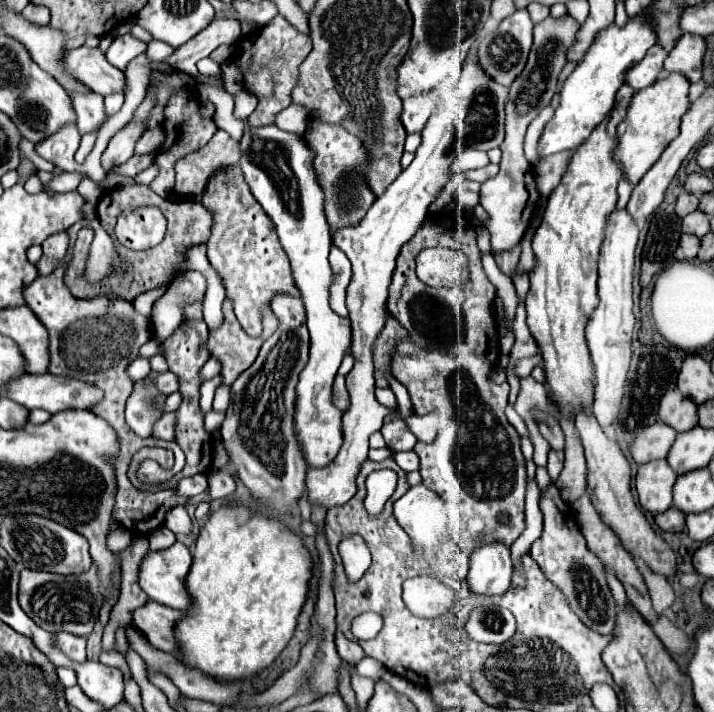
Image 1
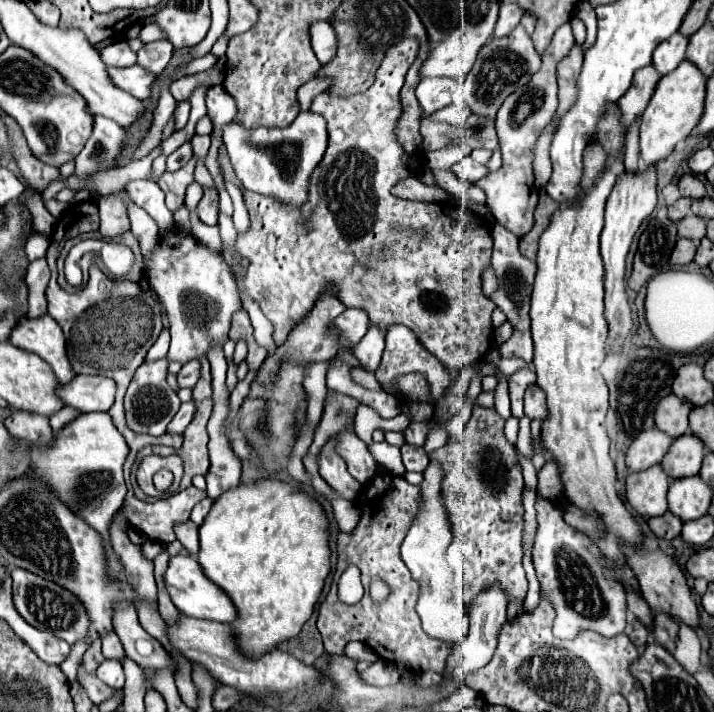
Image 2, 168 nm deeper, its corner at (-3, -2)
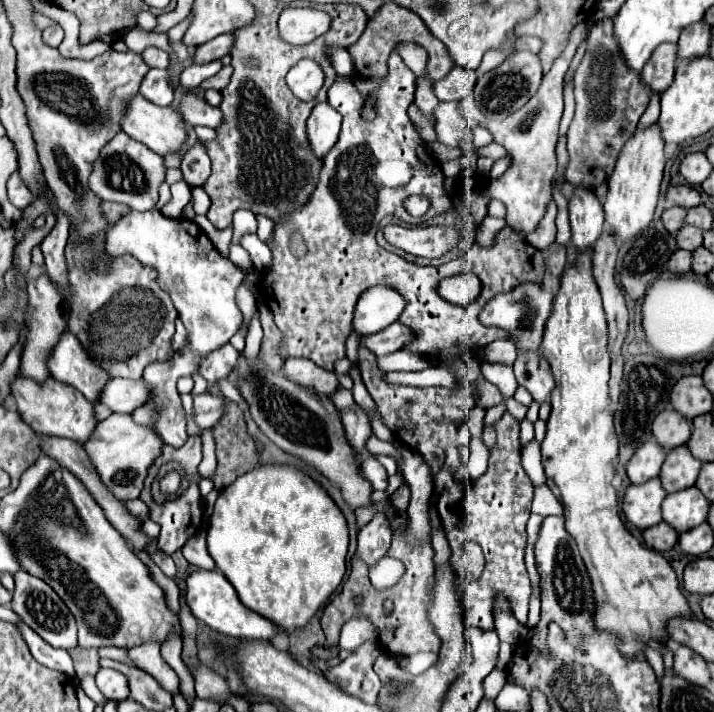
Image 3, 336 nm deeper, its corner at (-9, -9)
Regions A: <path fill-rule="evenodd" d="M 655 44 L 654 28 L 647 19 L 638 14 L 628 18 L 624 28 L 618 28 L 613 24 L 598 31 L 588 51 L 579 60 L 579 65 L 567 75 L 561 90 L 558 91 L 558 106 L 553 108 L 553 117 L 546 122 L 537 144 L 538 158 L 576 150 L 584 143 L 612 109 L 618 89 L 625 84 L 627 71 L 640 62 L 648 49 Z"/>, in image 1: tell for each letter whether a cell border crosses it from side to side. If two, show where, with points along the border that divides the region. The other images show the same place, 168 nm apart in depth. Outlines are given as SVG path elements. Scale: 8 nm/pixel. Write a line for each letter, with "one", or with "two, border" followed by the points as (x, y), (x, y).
A: one

